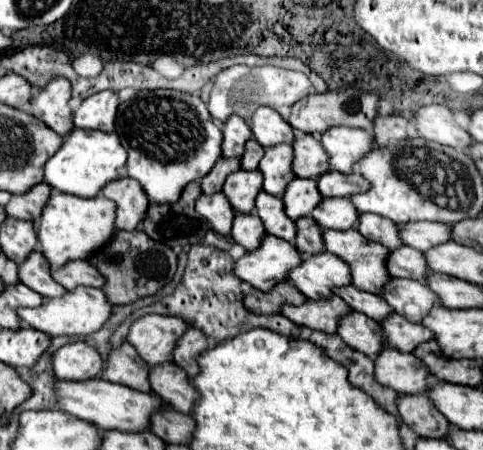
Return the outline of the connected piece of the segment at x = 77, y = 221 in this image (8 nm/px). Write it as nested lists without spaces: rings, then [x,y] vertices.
[[[53,191],[41,219],[37,221],[39,247],[53,269],[57,269],[57,265],[65,265],[65,261],[87,261],[89,253],[93,253],[93,249],[101,249],[101,245],[105,245],[105,241],[109,241],[115,231],[117,227],[113,225],[113,201],[105,199],[103,195],[81,199],[75,195]]]

